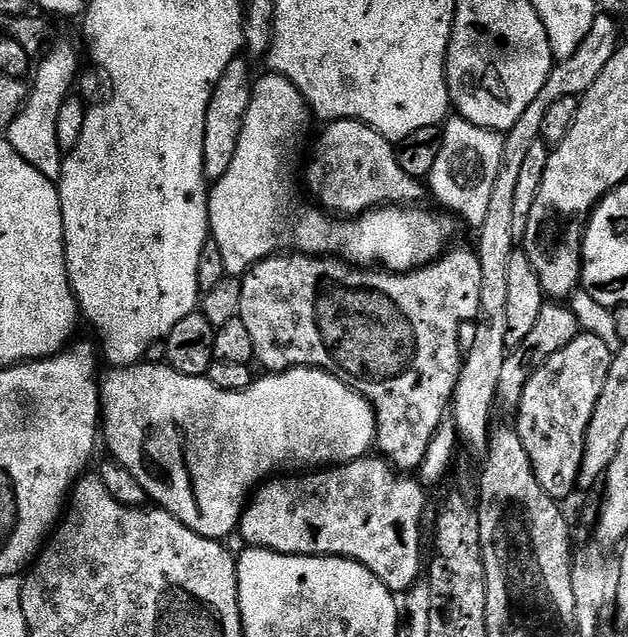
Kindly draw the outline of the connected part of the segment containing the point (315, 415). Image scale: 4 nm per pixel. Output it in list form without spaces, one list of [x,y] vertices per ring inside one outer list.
[[[135,363],[133,367],[115,367],[108,370],[100,383],[100,423],[104,428],[104,439],[110,446],[113,458],[140,485],[145,489],[147,496],[154,499],[159,508],[172,517],[176,517],[188,529],[200,533],[209,539],[226,541],[230,534],[239,530],[242,521],[242,512],[251,498],[252,492],[263,481],[277,476],[279,473],[306,473],[314,468],[328,468],[339,463],[350,463],[354,459],[361,459],[367,454],[369,447],[375,446],[378,438],[378,417],[374,414],[374,407],[360,393],[356,393],[346,383],[341,383],[335,375],[330,375],[326,371],[320,371],[317,367],[293,367],[291,371],[279,371],[277,373],[266,373],[255,378],[251,387],[243,391],[225,391],[216,389],[210,380],[203,376],[185,376],[184,373],[177,372],[166,363]]]

